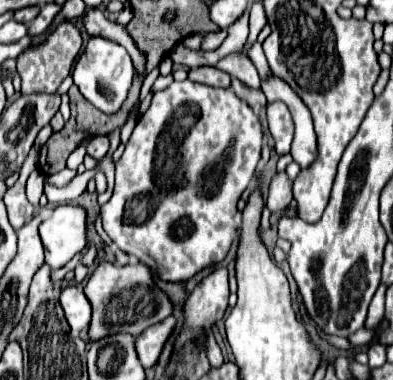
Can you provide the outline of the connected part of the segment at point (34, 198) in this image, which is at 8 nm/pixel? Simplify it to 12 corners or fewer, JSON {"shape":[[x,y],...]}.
{"shape":[[35,170],[27,178],[27,200],[39,204],[43,174]]}

